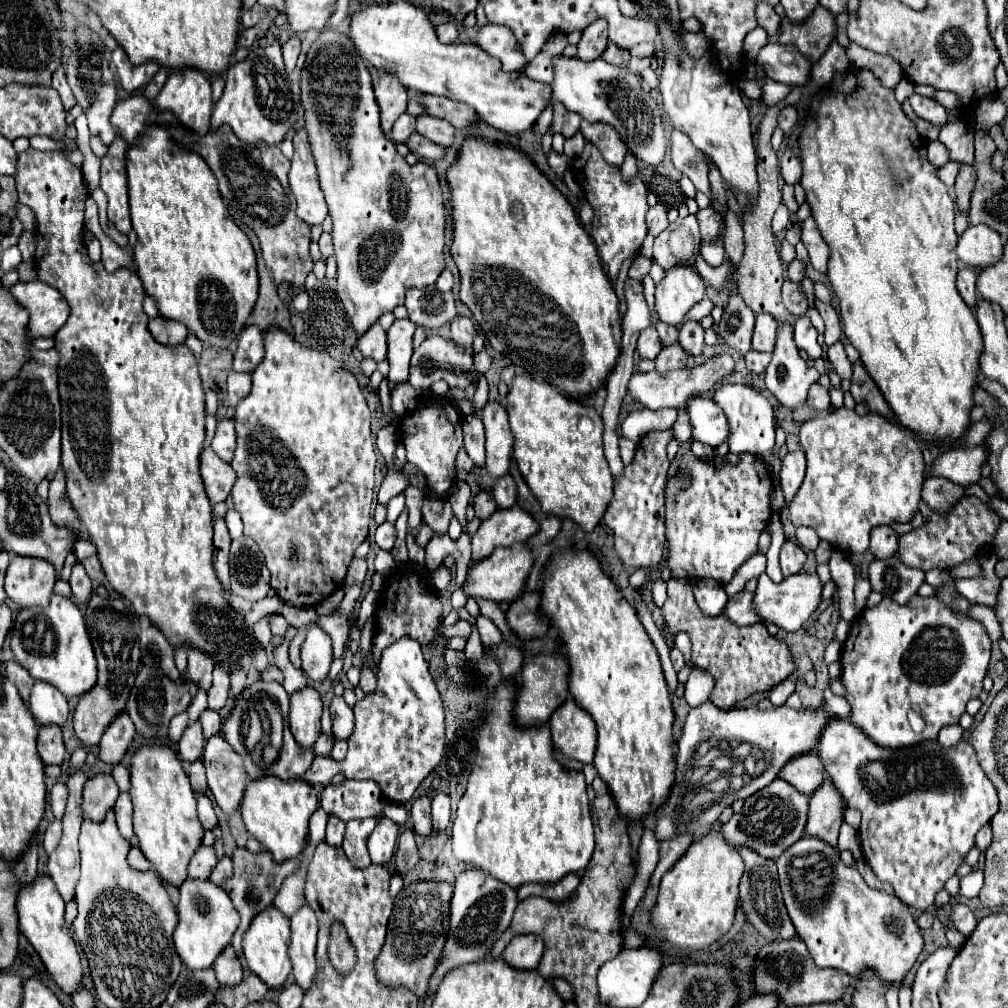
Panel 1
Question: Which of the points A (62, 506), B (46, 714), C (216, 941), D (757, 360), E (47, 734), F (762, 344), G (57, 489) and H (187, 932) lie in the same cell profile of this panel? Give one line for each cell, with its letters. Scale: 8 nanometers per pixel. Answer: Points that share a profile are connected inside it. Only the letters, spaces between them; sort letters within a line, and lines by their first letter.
A G
B
C H
D
E
F

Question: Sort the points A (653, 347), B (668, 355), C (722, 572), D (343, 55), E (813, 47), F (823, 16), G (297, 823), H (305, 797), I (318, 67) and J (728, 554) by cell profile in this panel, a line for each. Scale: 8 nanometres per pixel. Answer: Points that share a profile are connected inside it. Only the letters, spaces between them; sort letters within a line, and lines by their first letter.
A
B
C J
D I
E F
G H

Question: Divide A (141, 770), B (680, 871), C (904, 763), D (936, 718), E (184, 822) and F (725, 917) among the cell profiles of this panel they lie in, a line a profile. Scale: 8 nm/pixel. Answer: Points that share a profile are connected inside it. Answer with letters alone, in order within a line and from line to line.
A E
B F
C
D

